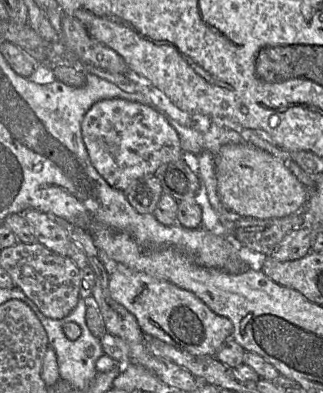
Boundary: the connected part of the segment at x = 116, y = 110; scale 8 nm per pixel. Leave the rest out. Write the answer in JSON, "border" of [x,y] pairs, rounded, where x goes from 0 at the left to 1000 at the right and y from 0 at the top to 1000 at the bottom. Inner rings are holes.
{"border":[[[390,252],[297,260],[251,310],[254,356],[285,422],[347,478],[384,486],[412,461],[471,448],[502,417],[563,405],[557,351],[520,303],[467,270]]]}

